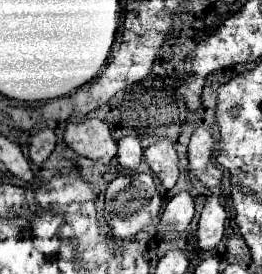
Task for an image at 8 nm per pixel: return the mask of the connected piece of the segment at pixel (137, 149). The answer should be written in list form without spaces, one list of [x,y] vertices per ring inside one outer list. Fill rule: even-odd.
[[[127,134],[117,142],[117,160],[121,162],[123,168],[131,168],[135,170],[139,166],[139,162],[143,160],[143,146],[139,142],[137,136]]]

